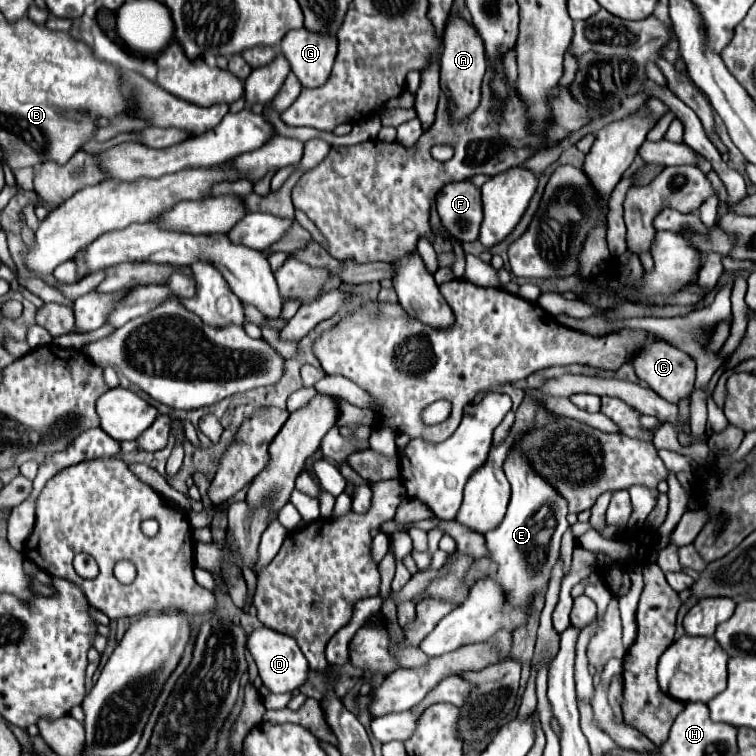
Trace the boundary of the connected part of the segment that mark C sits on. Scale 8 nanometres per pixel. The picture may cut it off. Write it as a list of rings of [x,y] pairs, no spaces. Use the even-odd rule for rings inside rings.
[[[665,341],[649,343],[649,345],[645,347],[645,351],[641,351],[641,353],[633,359],[633,365],[635,365],[637,377],[643,379],[643,381],[645,381],[657,395],[661,395],[665,401],[679,403],[681,399],[689,397],[691,391],[694,390],[696,375],[695,362],[689,355],[683,355],[679,349],[671,347],[671,345],[665,343]]]

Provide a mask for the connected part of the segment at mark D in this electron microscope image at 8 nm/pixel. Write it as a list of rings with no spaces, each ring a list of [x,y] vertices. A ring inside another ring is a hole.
[[[261,627],[261,629],[255,629],[249,635],[247,647],[249,647],[249,651],[251,651],[251,655],[253,655],[255,663],[257,663],[259,677],[261,677],[263,685],[271,693],[293,693],[307,681],[309,663],[305,659],[305,655],[301,653],[295,639],[291,639],[291,637],[283,635],[283,633],[271,631],[269,627]]]

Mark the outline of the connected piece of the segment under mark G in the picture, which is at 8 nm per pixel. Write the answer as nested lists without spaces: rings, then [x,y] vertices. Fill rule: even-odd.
[[[301,27],[289,31],[279,43],[279,49],[303,87],[319,87],[329,79],[337,55],[337,37],[329,33],[311,33]]]

